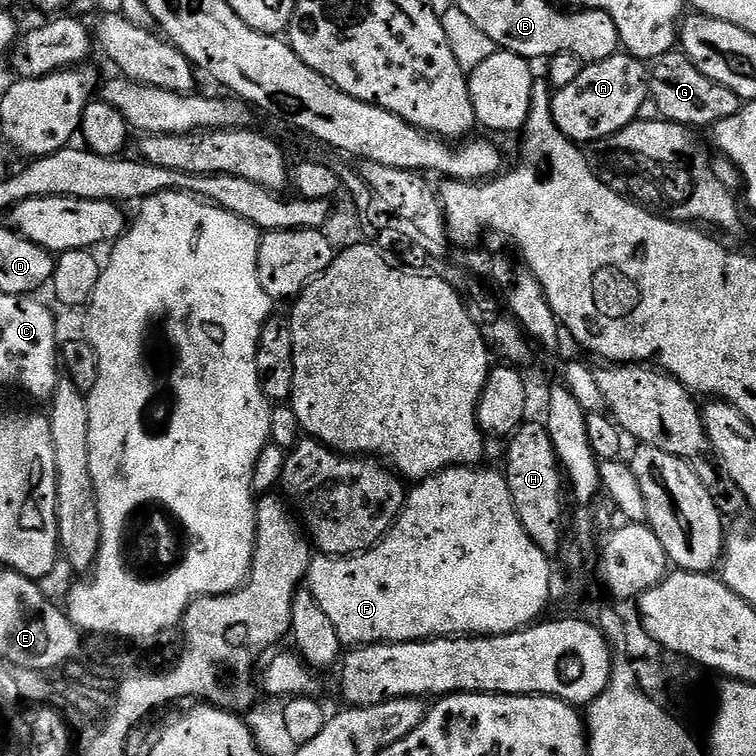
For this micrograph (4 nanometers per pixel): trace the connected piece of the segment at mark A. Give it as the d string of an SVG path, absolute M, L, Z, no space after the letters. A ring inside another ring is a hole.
M617 54L602 62L585 64L575 82L570 82L570 86L565 88L555 89L552 113L558 130L562 130L562 134L566 134L573 144L581 146L589 146L595 140L607 141L643 113L640 111L644 103L647 105L650 100L649 79L650 72L645 61L627 54Z

